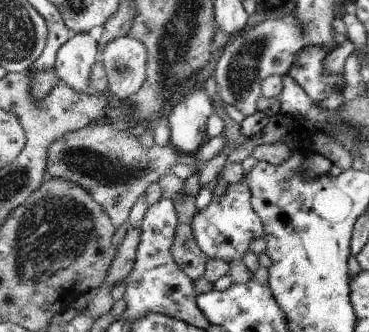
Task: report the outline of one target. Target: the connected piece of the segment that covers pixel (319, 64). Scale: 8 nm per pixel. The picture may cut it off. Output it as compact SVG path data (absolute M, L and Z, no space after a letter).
M308 45L297 53L295 61L286 74L292 77L292 79L295 79L296 83L316 102L324 101L324 99L328 99L328 97L335 96L336 94L340 96L340 94L334 91L340 89L345 82L342 73L330 75L330 73L324 69L324 61L326 61L326 57L328 57L330 53L330 49L326 49L326 47L312 47Z

